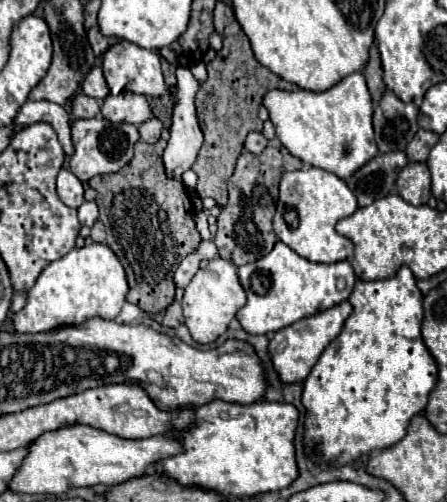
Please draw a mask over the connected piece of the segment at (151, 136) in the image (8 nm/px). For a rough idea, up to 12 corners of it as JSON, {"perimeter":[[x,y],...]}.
{"perimeter":[[152,117],[138,125],[140,139],[156,143],[162,121]]}

